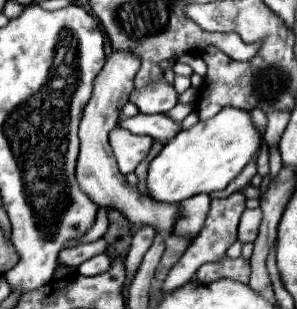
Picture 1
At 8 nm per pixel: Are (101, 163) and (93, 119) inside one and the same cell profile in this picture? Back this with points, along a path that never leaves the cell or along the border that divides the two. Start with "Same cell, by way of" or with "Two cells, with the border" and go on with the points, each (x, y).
Same cell, by way of (93, 141)

